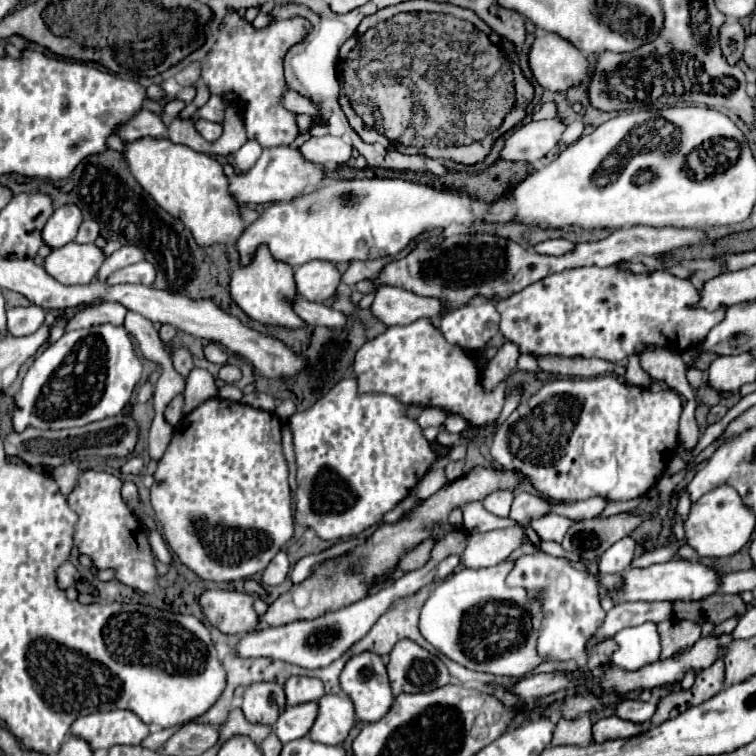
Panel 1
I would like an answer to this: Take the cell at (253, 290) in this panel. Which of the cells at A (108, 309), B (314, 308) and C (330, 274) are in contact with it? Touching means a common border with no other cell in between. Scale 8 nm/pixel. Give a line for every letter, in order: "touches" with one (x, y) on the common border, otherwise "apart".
A: apart
B: touches (292, 308)
C: touches (295, 281)

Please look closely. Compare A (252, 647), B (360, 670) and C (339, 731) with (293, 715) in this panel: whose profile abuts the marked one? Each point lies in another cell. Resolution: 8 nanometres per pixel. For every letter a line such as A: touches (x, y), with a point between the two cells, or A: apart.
A: apart
B: apart
C: touches (314, 719)

